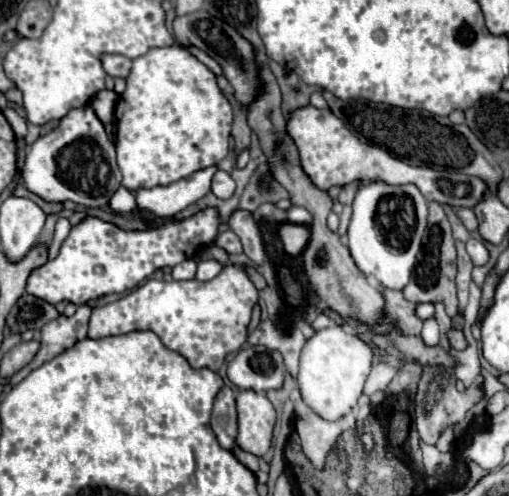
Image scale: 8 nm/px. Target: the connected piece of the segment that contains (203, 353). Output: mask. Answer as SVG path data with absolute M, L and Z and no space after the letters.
M227 265L215 279L211 281L147 281L145 285L137 287L135 291L127 293L125 297L107 303L103 307L95 307L89 319L89 339L101 339L101 337L109 337L109 335L123 335L123 333L131 333L131 331L153 331L167 349L177 351L179 355L183 355L189 365L193 369L211 369L211 371L219 371L219 367L223 365L225 357L229 353L235 353L241 349L241 345L247 339L247 327L251 321L251 311L257 303L257 289L251 283L251 279L247 277L247 273L237 267L237 265Z

